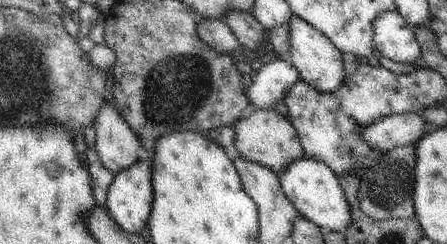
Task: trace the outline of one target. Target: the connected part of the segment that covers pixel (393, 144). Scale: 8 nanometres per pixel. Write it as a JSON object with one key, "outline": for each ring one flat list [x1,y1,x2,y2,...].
{"outline":[[420,112,392,114,367,127,362,137,372,149,386,153,397,147,415,145,427,133,428,124]]}

